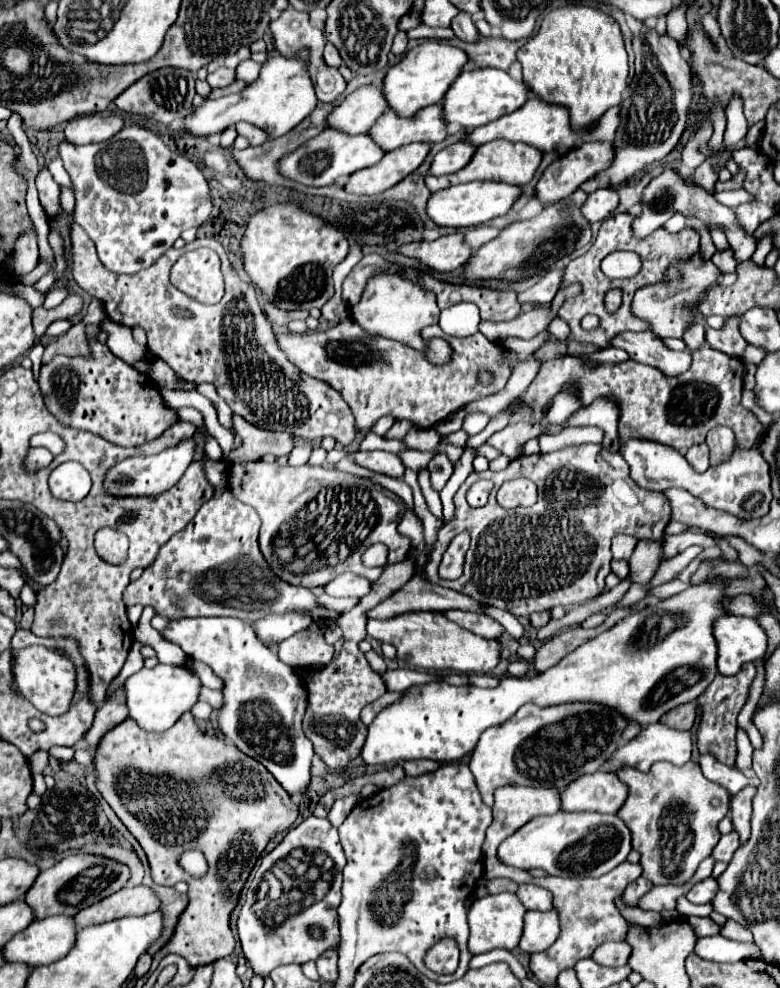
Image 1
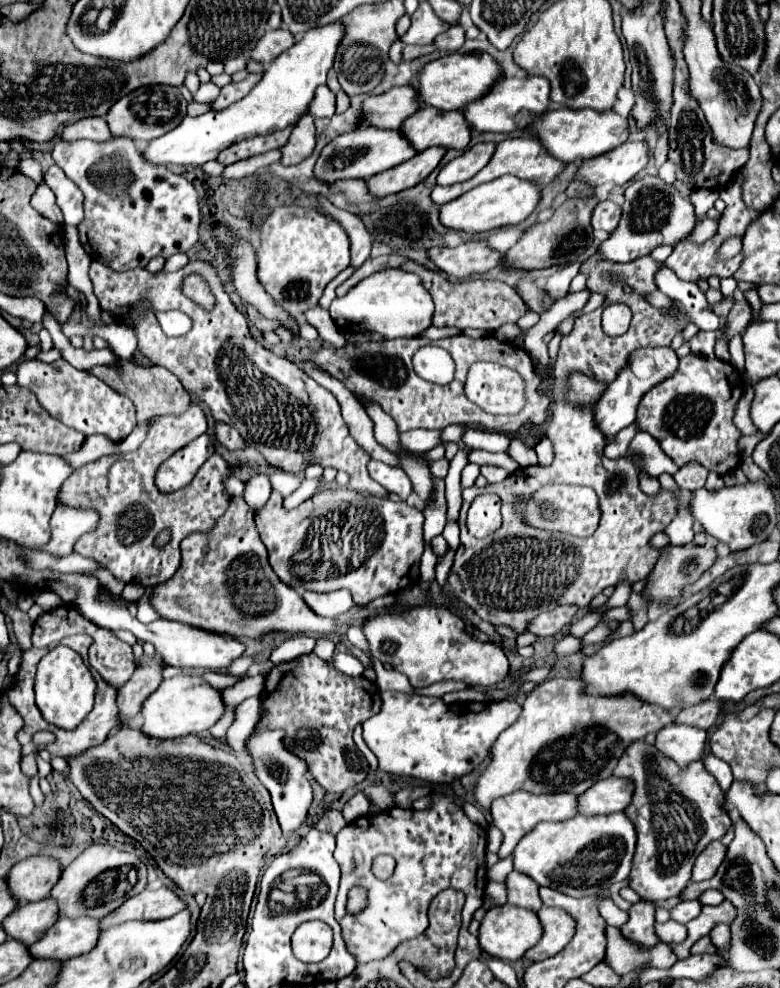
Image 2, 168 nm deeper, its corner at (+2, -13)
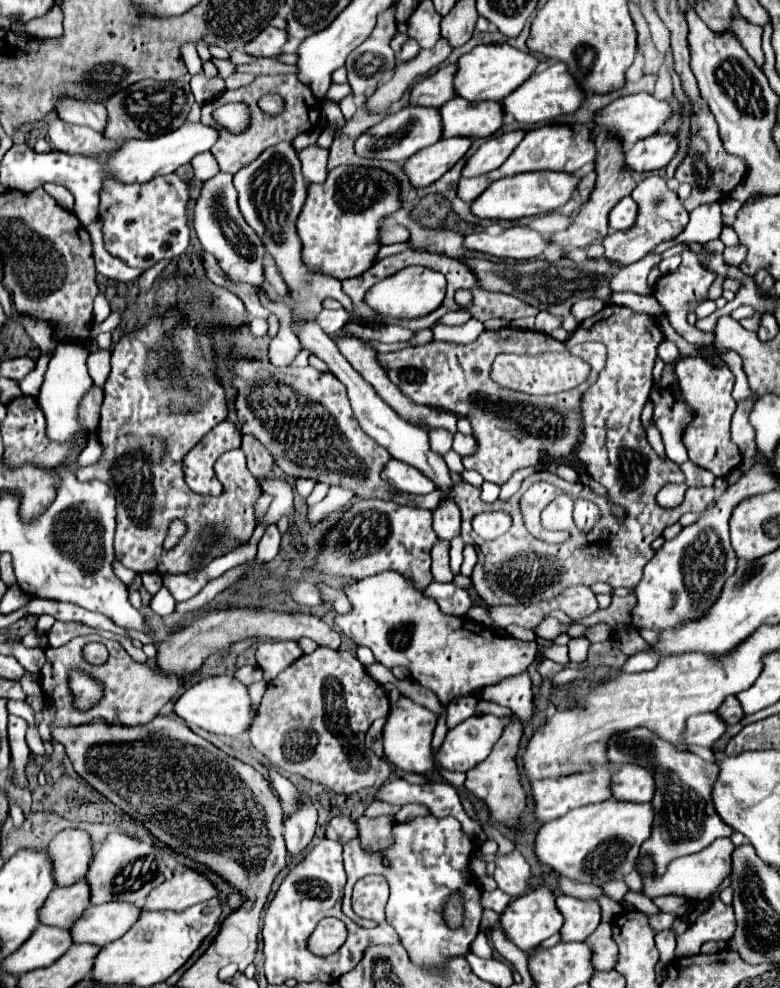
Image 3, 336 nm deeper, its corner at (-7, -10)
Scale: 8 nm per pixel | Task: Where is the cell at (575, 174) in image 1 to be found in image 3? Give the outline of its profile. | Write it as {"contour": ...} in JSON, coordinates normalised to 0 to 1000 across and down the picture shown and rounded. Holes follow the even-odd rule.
{"contour":[[[837,136],[819,142],[812,150],[801,152],[801,166],[812,174],[835,174],[858,166],[868,154],[868,140],[863,136]]]}

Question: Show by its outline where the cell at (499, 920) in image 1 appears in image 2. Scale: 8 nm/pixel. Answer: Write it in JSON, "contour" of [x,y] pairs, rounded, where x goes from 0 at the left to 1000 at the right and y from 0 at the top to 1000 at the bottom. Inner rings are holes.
{"contour":[[[644,916],[644,918],[631,918],[626,920],[618,936],[615,936],[615,959],[621,965],[628,969],[638,969],[644,973],[664,973],[682,956],[687,956],[695,948],[692,940],[692,930],[685,922],[677,922],[672,918],[656,918],[656,916]]]}

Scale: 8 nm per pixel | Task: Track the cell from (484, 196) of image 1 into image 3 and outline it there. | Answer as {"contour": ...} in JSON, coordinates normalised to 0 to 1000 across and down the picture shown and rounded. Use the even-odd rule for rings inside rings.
{"contour":[[[673,174],[660,176],[658,180],[642,180],[632,184],[612,202],[604,204],[604,217],[624,223],[665,223],[673,219],[699,217],[712,211],[724,209],[724,204],[735,198],[742,180],[724,174]]]}

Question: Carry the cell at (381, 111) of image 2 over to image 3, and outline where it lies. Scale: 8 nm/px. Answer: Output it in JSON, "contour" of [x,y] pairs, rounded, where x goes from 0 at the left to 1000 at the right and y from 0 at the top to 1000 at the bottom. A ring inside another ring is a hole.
{"contour":[[[583,65],[563,69],[558,75],[545,77],[527,89],[524,105],[542,109],[563,109],[581,99],[581,73]]]}

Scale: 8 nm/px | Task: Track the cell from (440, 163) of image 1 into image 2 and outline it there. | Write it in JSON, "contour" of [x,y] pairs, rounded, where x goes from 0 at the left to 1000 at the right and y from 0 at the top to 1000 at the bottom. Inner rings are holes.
{"contour":[[[610,145],[597,151],[595,157],[579,161],[562,177],[562,187],[582,187],[605,181],[615,171],[626,167],[636,153],[636,145]]]}

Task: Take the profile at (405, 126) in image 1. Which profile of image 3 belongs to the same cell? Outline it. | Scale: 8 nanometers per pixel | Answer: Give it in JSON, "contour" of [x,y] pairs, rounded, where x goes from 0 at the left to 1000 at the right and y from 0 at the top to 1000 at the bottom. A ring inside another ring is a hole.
{"contour":[[[588,97],[563,109],[568,123],[568,140],[624,140],[642,130],[645,113],[640,103],[601,103]]]}

